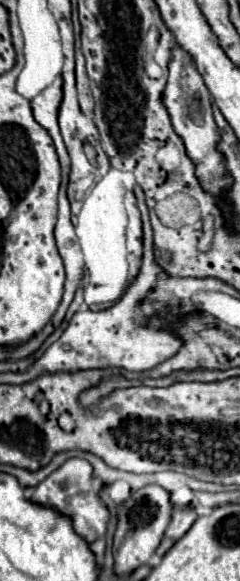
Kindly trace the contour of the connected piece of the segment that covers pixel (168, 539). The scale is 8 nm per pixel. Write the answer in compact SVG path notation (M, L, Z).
M182 507L180 511L176 511L172 515L172 521L170 521L170 525L168 525L168 529L164 533L164 539L162 539L162 543L160 543L156 553L162 557L192 527L194 521L196 521L196 513L194 513L192 507Z

